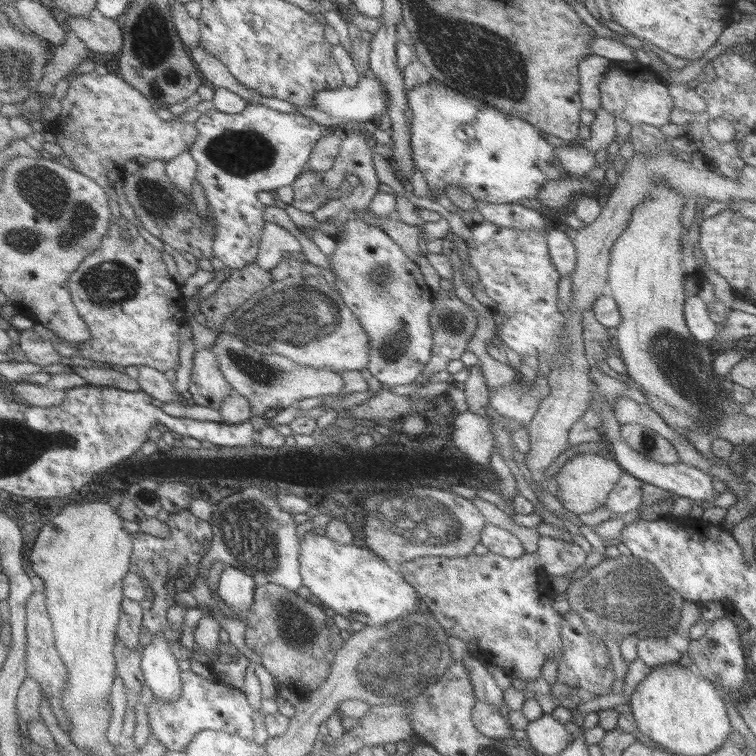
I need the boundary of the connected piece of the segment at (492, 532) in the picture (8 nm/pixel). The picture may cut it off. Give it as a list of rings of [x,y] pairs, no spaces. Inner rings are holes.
[[[486,524],[480,533],[479,543],[490,553],[513,560],[519,558],[525,551],[519,540],[502,528]]]

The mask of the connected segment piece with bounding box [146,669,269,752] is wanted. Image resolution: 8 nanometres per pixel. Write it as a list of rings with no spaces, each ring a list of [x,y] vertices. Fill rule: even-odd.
[[[189,669],[180,672],[180,695],[173,702],[152,700],[147,709],[150,733],[166,751],[183,752],[193,735],[201,731],[223,732],[263,746],[268,740],[262,714],[255,713],[242,691],[201,677]]]

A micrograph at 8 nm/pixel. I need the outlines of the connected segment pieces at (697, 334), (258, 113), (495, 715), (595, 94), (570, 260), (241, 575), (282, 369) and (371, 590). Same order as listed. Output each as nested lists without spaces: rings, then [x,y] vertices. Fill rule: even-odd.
[[[687,296],[682,305],[684,324],[697,342],[708,344],[716,334],[716,324],[709,320],[705,304],[697,296]]]
[[[247,103],[241,112],[232,115],[215,109],[200,113],[194,127],[196,139],[188,153],[196,164],[194,179],[204,192],[208,212],[214,220],[212,257],[222,262],[226,271],[239,270],[255,261],[262,228],[269,219],[266,207],[259,202],[257,194],[289,186],[305,169],[316,140],[328,133],[329,129],[301,114],[280,113],[255,103]]]
[[[475,701],[470,717],[473,728],[486,738],[503,739],[509,736],[510,731],[497,708],[493,708],[484,702]]]
[[[589,54],[585,58],[581,58],[577,62],[577,73],[579,90],[579,101],[581,101],[581,108],[594,112],[600,107],[599,100],[599,81],[602,74],[611,62],[603,56],[595,56]]]
[[[552,229],[546,233],[547,256],[559,278],[570,278],[574,272],[574,248],[571,239],[561,230]]]
[[[225,566],[219,575],[216,594],[233,610],[245,613],[251,606],[255,587],[256,584],[251,575]]]
[[[221,334],[213,345],[209,346],[214,352],[219,372],[222,372],[225,382],[232,391],[239,394],[249,403],[252,416],[263,416],[269,409],[285,409],[293,402],[315,396],[335,396],[343,386],[343,380],[338,371],[330,368],[311,368],[299,366],[284,356],[278,354],[261,354],[233,336]]]
[[[307,532],[303,534],[302,538],[299,538],[298,545],[298,563],[299,563],[299,576],[301,579],[301,584],[321,602],[327,608],[331,608],[335,614],[340,614],[347,618],[347,620],[355,620],[355,622],[362,622],[363,624],[369,626],[385,626],[388,622],[395,622],[404,616],[408,616],[408,614],[412,614],[412,612],[417,612],[423,606],[415,592],[415,589],[399,574],[397,571],[393,571],[390,567],[388,567],[383,560],[381,560],[378,556],[375,556],[369,549],[363,548],[359,545],[359,542],[352,545],[341,545],[337,544],[324,536],[315,536],[313,532]]]

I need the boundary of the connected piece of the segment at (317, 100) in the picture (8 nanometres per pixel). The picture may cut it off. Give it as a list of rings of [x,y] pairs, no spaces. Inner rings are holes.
[[[358,78],[355,86],[342,85],[315,93],[313,108],[331,118],[349,122],[376,120],[387,110],[384,86],[376,78]]]

